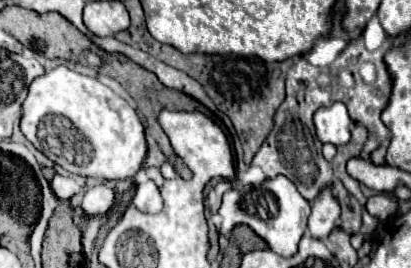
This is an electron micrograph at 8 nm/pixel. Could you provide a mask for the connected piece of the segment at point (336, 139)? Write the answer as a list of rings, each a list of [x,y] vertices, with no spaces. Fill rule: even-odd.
[[[333,103],[315,111],[315,131],[321,143],[331,143],[335,147],[345,145],[351,139],[351,119],[343,103]]]

